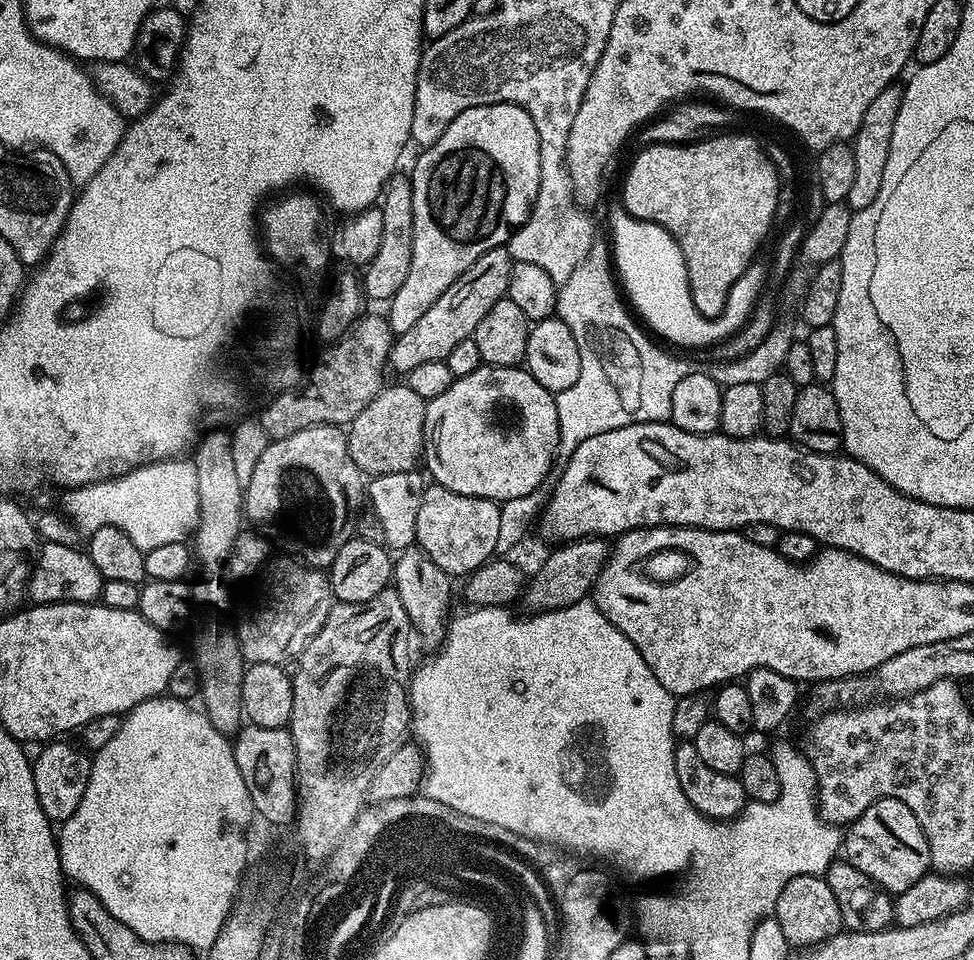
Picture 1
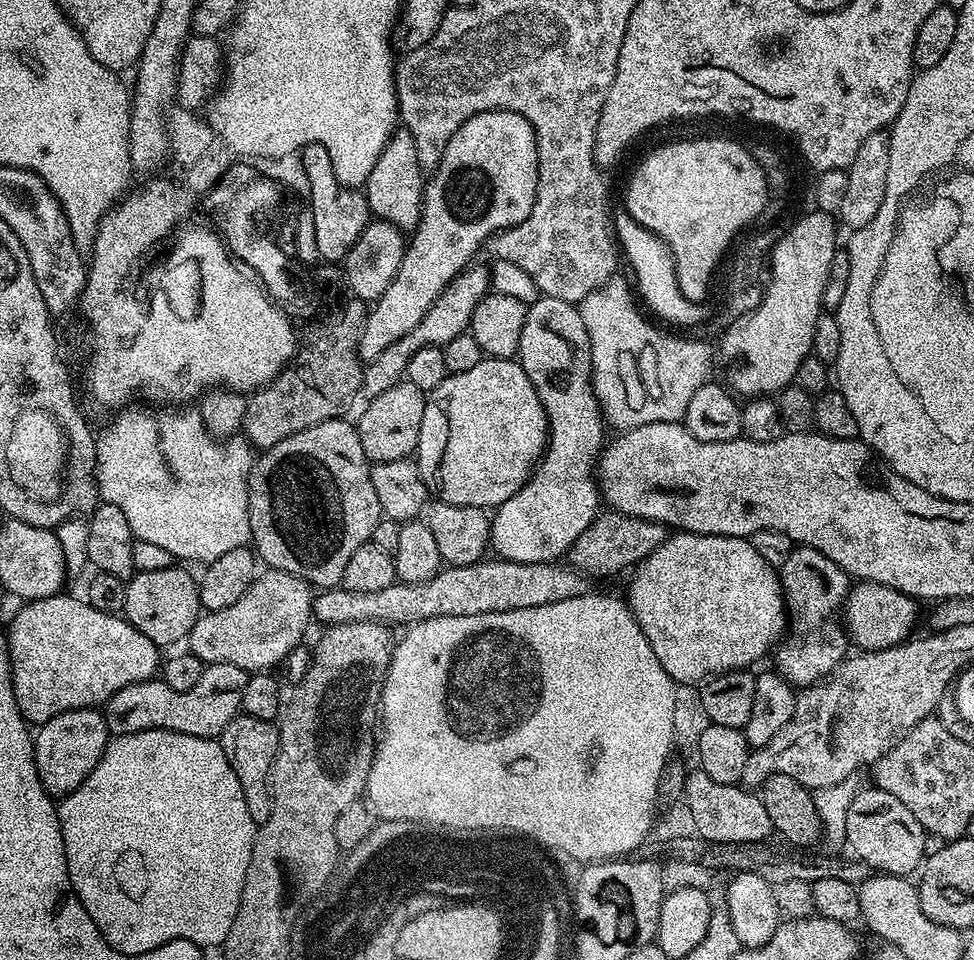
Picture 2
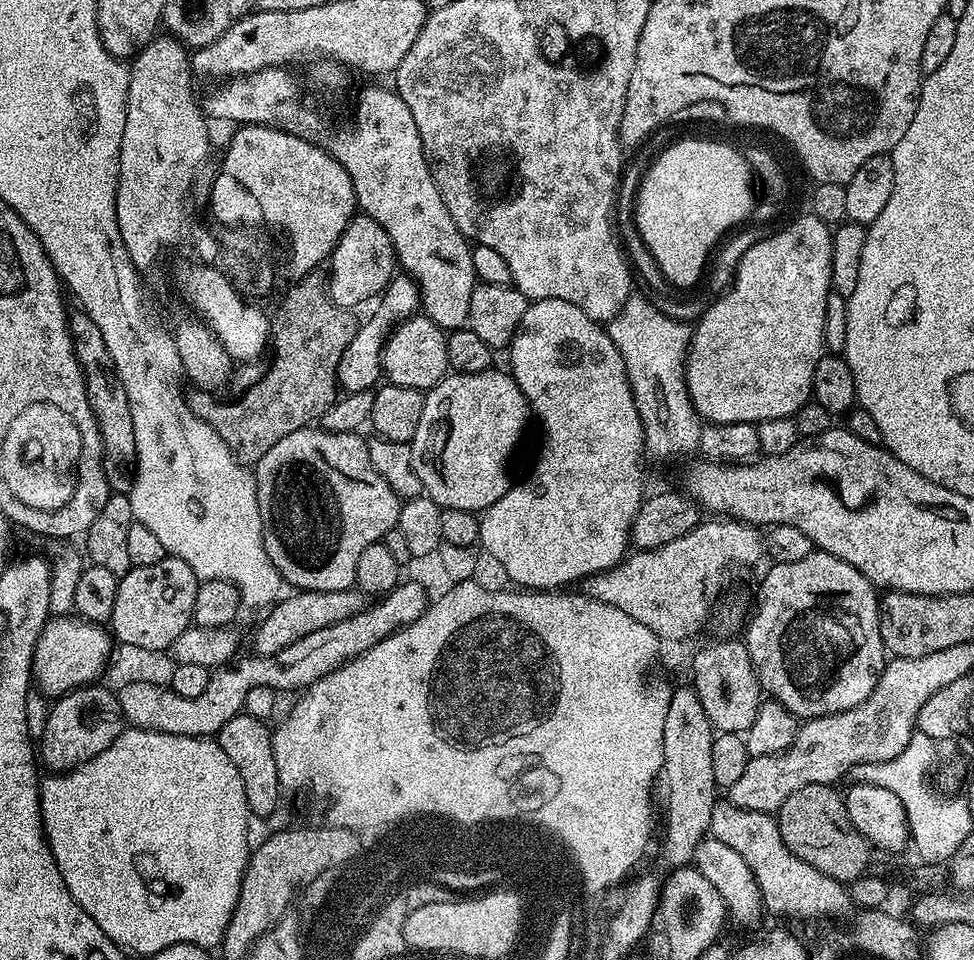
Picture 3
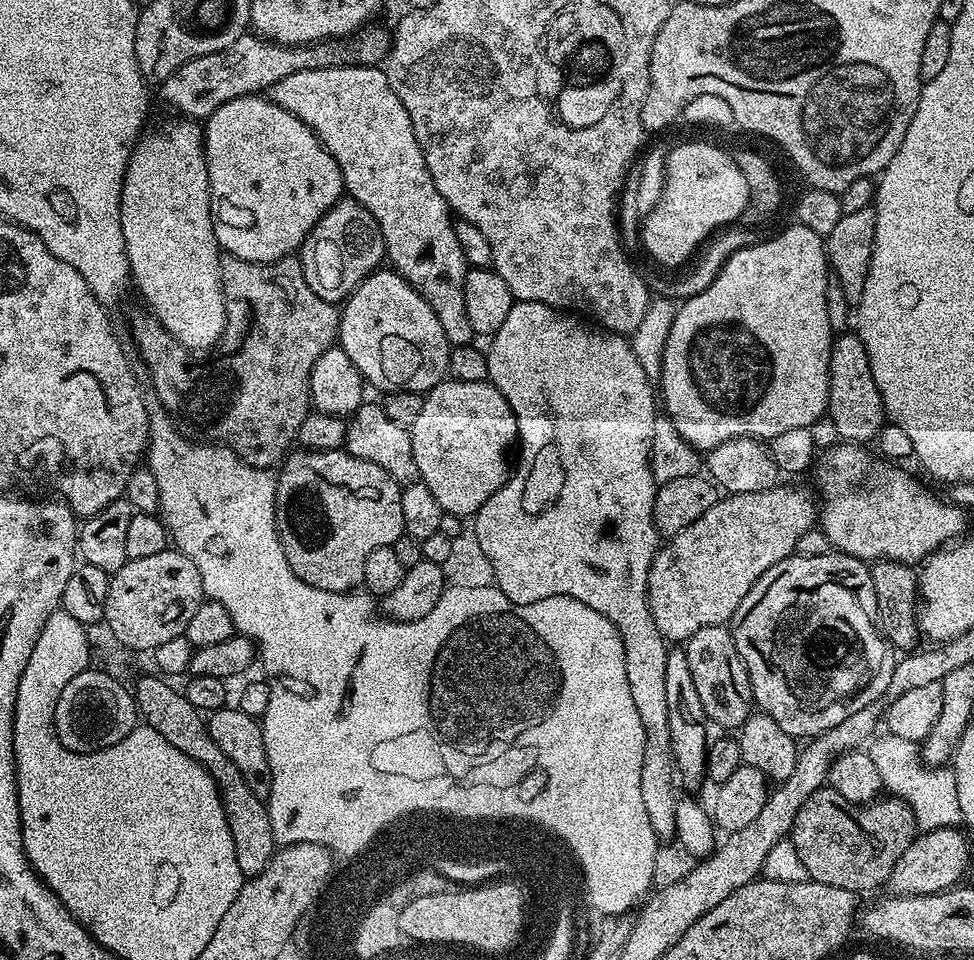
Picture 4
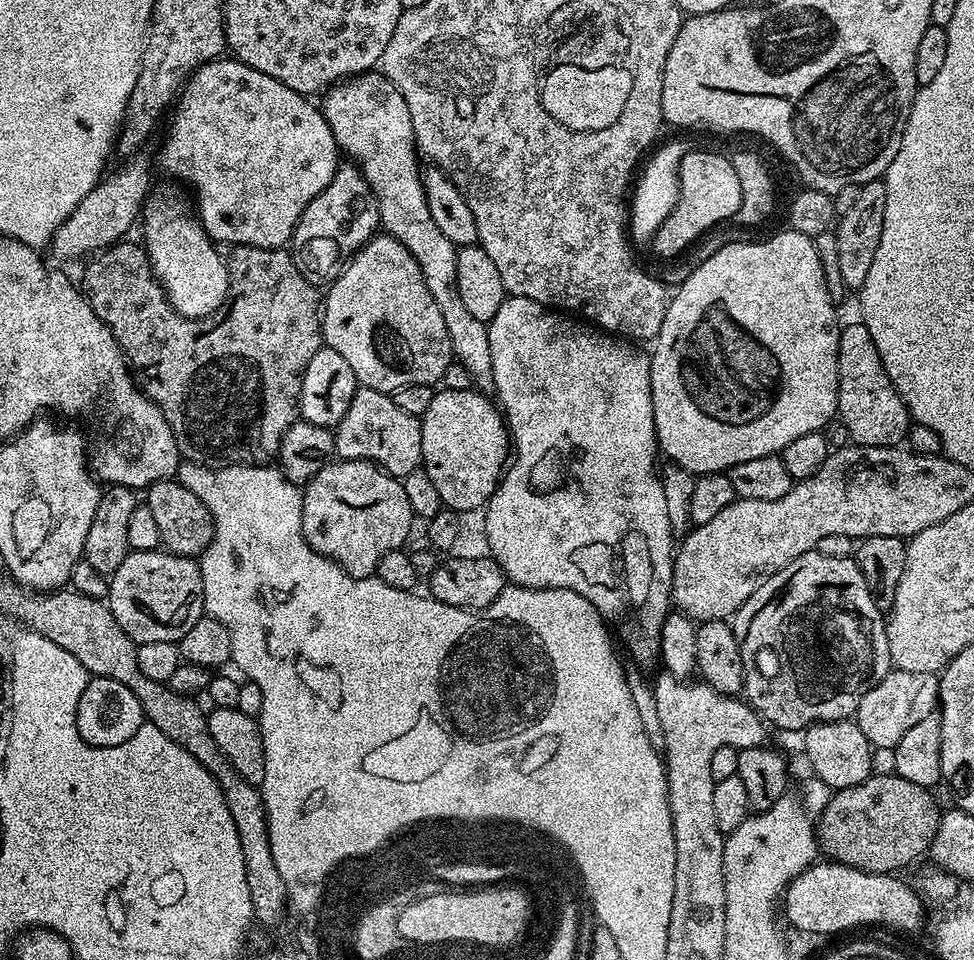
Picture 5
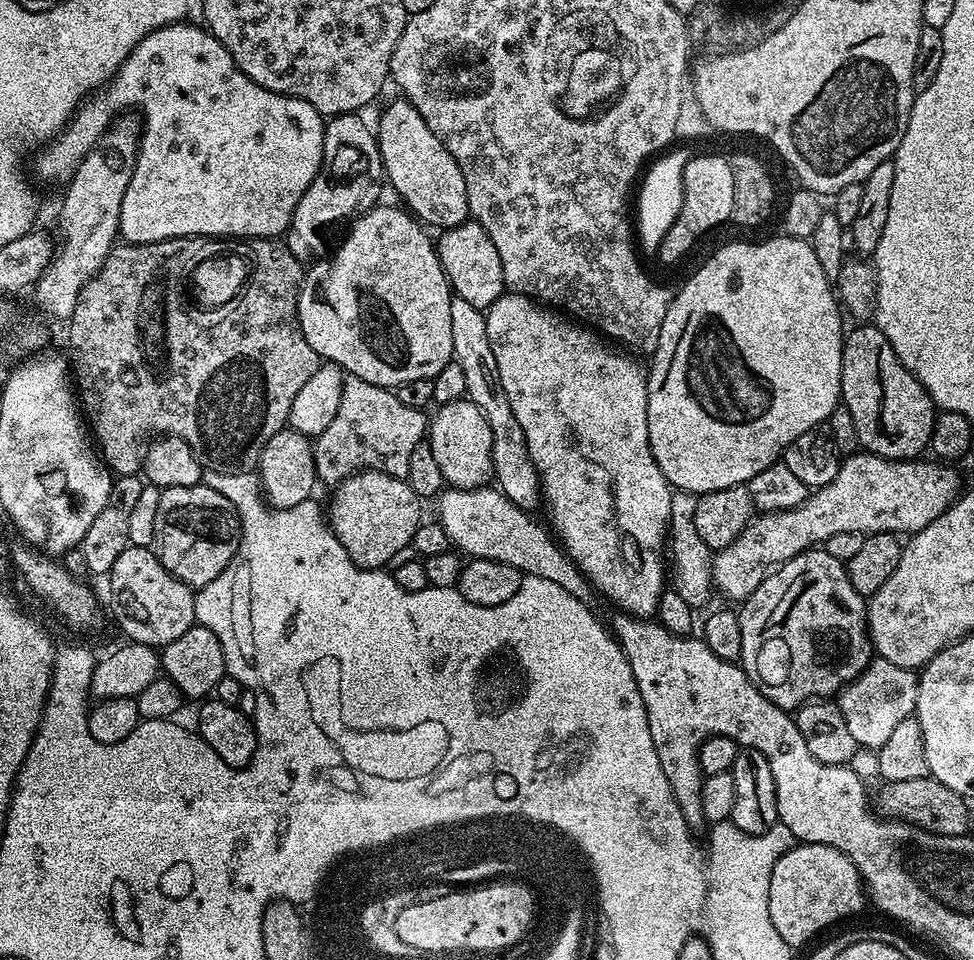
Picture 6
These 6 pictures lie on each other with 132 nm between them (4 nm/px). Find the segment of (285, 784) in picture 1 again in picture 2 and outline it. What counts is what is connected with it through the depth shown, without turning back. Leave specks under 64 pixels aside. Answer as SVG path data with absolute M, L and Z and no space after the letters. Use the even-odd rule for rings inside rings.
M235 716L222 730L218 737L222 750L225 751L226 759L234 768L239 782L242 784L242 792L245 794L247 809L257 826L268 821L272 813L272 763L276 760L278 746L280 745L280 729L273 721L245 716Z

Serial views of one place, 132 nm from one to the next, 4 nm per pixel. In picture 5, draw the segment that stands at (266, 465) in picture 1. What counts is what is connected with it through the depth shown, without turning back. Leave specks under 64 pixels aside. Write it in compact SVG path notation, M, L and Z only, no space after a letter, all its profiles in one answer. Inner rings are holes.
M366 460L329 462L302 491L305 542L356 580L375 576L382 554L403 549L412 532L414 517L403 483Z

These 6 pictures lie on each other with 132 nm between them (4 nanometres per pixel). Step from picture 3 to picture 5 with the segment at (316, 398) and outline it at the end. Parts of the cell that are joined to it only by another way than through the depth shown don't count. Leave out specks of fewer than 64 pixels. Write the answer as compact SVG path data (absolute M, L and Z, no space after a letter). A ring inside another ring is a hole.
M128 243L113 244L111 248L103 249L95 258L87 261L89 264L88 269L84 272L82 291L88 300L88 305L94 310L94 314L98 314L98 318L111 330L118 346L124 351L125 361L140 391L160 407L166 422L170 422L170 430L178 442L181 457L187 463L201 464L207 468L227 468L229 464L255 464L260 466L271 461L268 459L271 456L273 459L280 451L280 443L286 434L286 430L298 418L302 378L306 374L306 366L310 366L310 358L314 358L314 354L318 354L318 350L322 346L322 296L321 293L316 293L319 292L317 285L311 284L306 278L302 278L298 266L294 266L291 251L284 248L233 247L229 251L232 253L227 253L226 256L230 303L223 313L223 316L225 315L224 320L218 321L213 328L208 328L204 332L204 326L206 326L204 320L185 320L182 314L173 310L171 302L168 301L168 296L164 293L164 287L152 275L152 267L148 265L148 255L144 253L143 247L139 243Z

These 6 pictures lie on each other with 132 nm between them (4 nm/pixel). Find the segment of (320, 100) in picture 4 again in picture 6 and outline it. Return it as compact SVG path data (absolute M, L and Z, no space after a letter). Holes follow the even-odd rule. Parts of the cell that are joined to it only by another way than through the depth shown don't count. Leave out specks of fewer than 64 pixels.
M455 295L450 302L450 338L454 338L453 361L462 366L466 377L466 399L482 410L490 426L495 487L518 507L532 510L542 500L540 475L528 453L526 434L522 434L522 425L518 418L514 418L510 398L506 398L506 389L498 378L498 362L494 362L494 350L490 350L490 338L486 334L486 315L481 309L470 306L470 302Z

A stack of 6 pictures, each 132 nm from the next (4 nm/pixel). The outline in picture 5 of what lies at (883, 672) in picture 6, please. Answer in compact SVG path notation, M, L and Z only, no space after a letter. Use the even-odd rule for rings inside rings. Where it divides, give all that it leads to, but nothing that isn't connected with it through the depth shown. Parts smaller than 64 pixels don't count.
M896 668L863 696L856 707L854 717L857 726L875 748L895 748L896 743L910 730L910 726L922 722L922 718L937 711L940 698L940 681L934 672L911 672Z

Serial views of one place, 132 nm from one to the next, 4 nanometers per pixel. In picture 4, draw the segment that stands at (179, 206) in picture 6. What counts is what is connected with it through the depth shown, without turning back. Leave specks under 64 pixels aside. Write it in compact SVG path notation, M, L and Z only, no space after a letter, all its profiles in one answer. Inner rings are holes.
M267 95L239 96L218 106L218 110L214 110L214 114L208 117L202 131L204 134L204 157L208 159L210 180L216 184L218 198L227 207L229 204L232 208L243 208L244 211L252 215L252 224L243 224L240 219L236 218L232 222L232 228L226 229L225 232L223 229L219 241L221 249L228 256L237 256L251 264L269 264L275 260L281 260L283 256L293 255L303 245L304 239L312 233L314 226L322 218L322 214L326 214L326 210L333 208L345 195L342 170L338 170L338 162L334 162L334 158L322 146L322 142L316 137L314 130L310 130L310 126L306 126L306 122L294 118L294 114L290 114L290 110L282 110L282 106L275 104Z

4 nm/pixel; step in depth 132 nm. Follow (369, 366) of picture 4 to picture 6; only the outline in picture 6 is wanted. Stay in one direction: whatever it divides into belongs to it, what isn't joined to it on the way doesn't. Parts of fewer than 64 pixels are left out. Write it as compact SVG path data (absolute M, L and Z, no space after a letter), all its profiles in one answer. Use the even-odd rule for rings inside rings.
M377 206L364 215L357 216L355 220L351 221L350 227L347 229L349 232L345 234L340 249L336 253L334 253L335 251L331 253L331 256L333 255L332 260L328 260L329 258L321 259L305 271L300 285L300 297L298 298L296 313L306 342L310 342L310 346L320 356L321 361L338 365L339 368L344 369L347 375L362 378L362 382L370 382L374 386L394 390L402 382L415 382L417 378L432 380L438 374L438 370L442 370L442 366L453 363L454 338L450 338L450 302L454 293L440 265L433 237L430 238L424 233L426 231L425 225L403 207L384 207Z

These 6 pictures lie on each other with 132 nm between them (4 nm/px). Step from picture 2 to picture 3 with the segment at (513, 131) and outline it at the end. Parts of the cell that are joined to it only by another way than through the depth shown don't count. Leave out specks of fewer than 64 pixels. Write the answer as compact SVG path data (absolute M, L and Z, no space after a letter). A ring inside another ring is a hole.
M407 274L393 276L375 301L374 307L376 309L369 314L368 321L365 324L363 321L357 327L354 338L350 338L350 346L346 346L342 360L338 362L336 383L345 393L366 392L375 389L381 383L382 357L388 333L420 308L420 292L416 289L412 277Z

